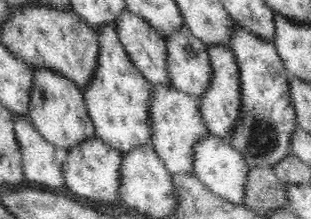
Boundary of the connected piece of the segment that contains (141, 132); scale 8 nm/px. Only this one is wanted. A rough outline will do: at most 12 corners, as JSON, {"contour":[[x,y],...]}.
{"contour":[[115,27],[83,90],[95,134],[121,153],[152,146],[154,84]]}

